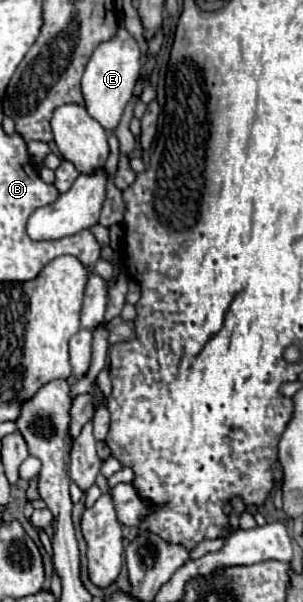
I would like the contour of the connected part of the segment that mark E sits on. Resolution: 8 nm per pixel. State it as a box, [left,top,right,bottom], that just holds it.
[81,19,141,131]

